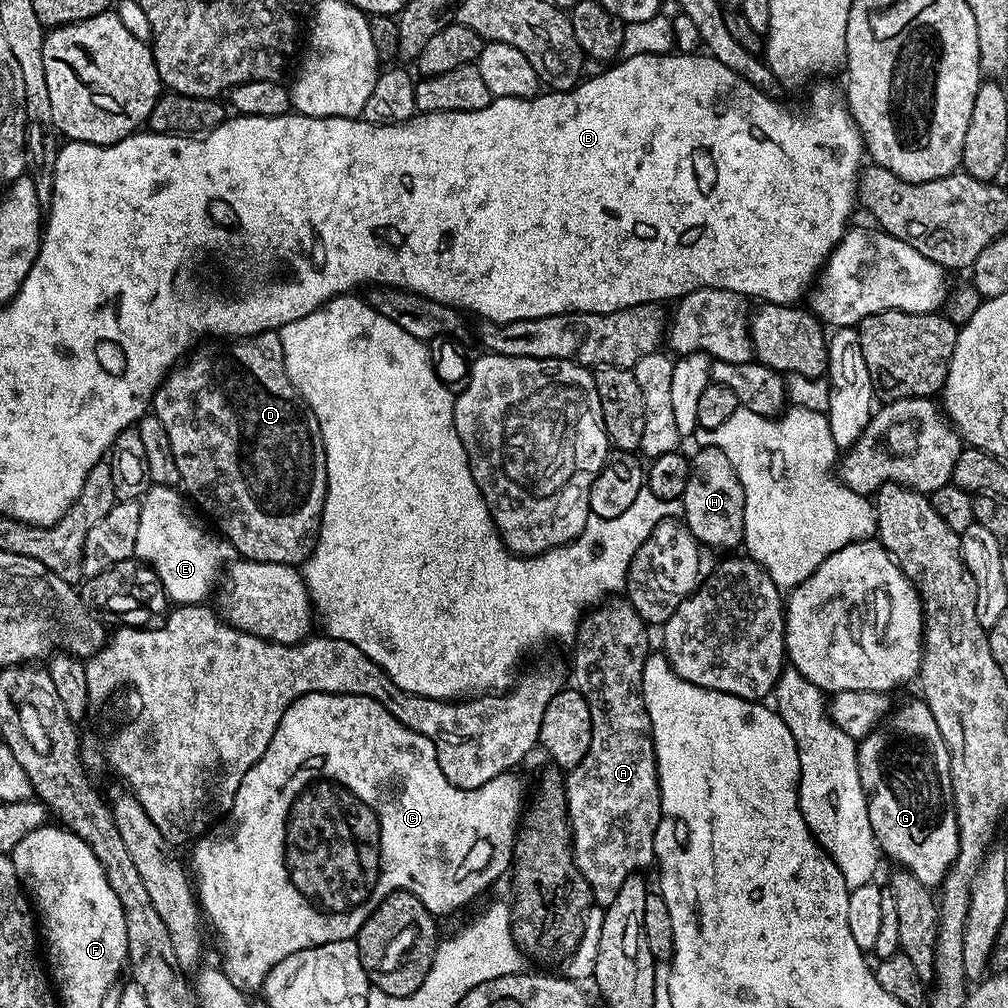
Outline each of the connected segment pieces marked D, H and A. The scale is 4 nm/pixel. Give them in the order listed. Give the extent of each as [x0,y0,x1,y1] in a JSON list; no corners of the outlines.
[[150,330,328,566],[682,446,744,549],[564,599,660,906]]

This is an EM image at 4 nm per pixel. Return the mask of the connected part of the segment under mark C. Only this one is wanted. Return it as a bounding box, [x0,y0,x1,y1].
[190,692,524,994]

